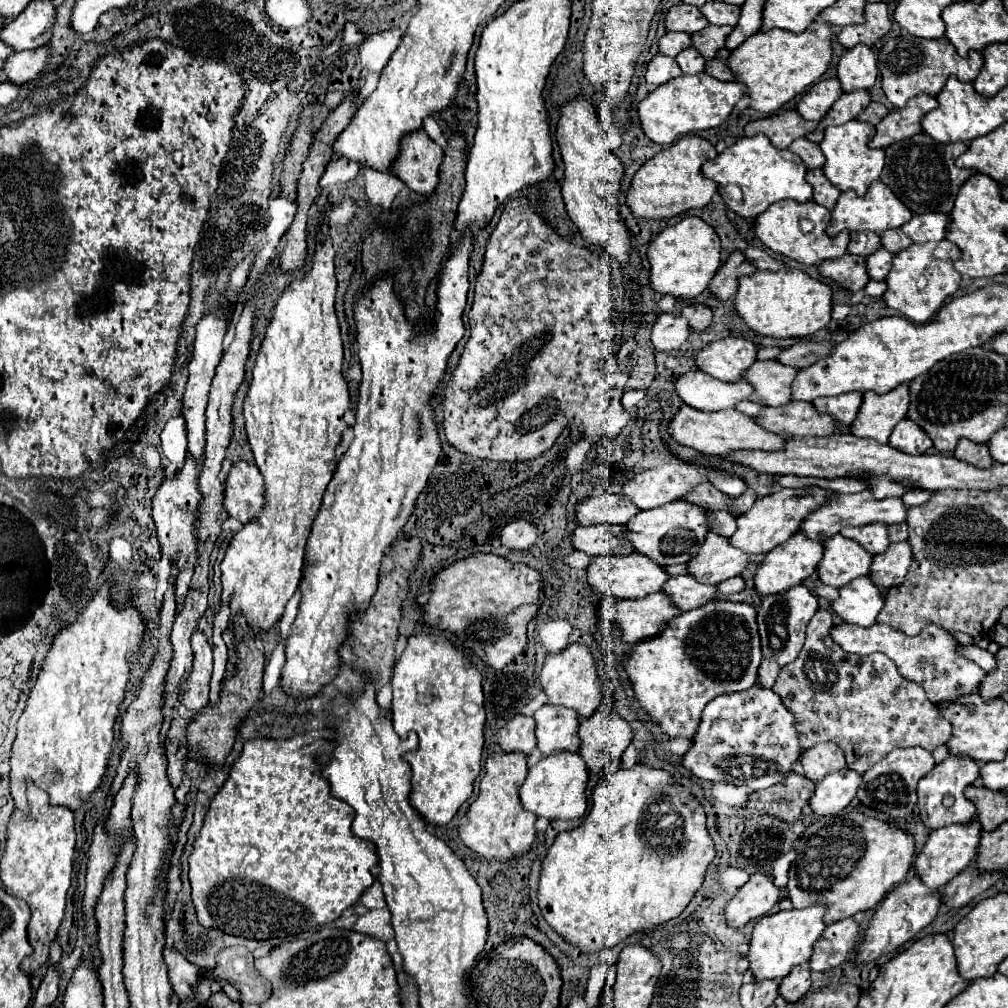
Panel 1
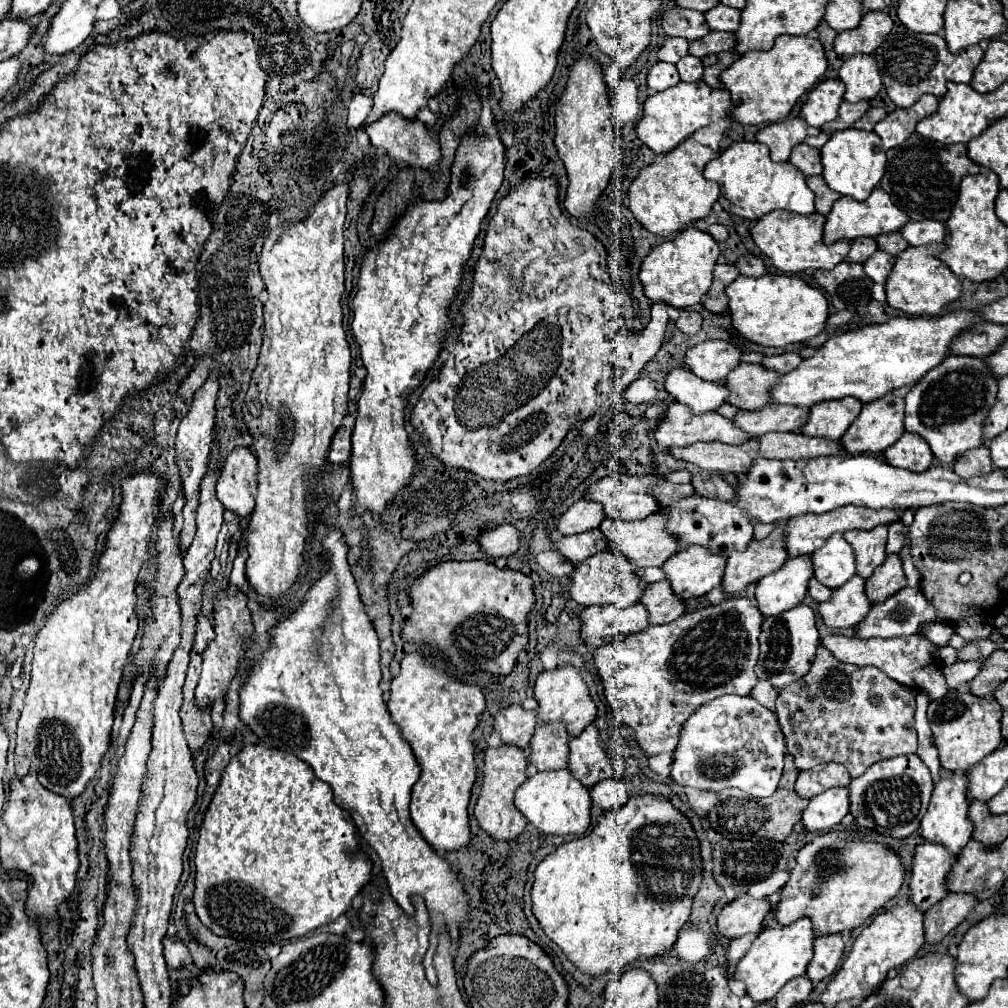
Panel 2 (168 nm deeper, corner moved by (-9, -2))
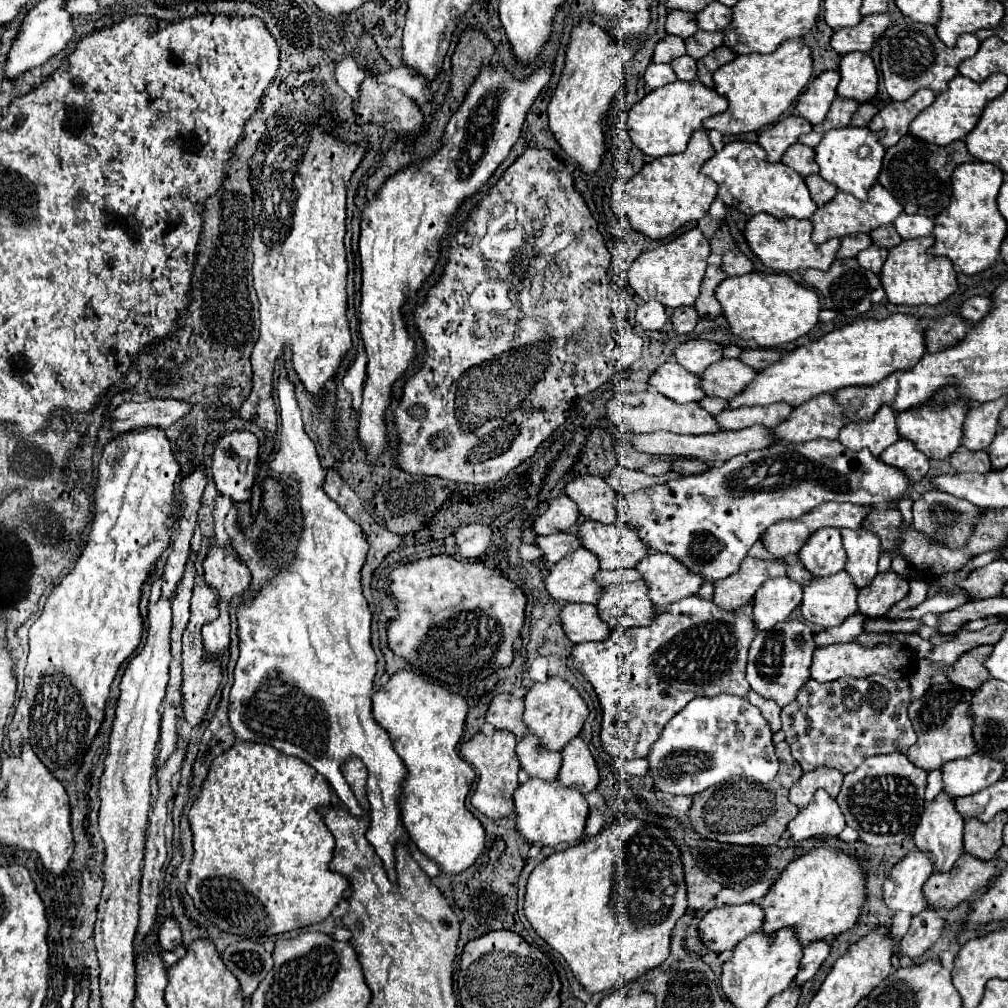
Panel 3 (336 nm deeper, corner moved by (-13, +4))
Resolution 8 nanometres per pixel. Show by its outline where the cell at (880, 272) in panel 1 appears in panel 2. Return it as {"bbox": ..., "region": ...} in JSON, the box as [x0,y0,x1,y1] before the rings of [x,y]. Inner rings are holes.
{"bbox":[863,251,895,283],"region":[[[875,251],[865,263],[863,263],[863,269],[865,273],[875,281],[875,283],[885,283],[889,273],[891,273],[891,267],[893,267],[893,261],[895,257],[885,253],[885,251]]]}

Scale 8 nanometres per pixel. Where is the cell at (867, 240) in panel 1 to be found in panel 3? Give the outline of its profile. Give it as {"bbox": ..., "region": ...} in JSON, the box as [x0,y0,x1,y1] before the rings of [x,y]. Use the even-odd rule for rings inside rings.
{"bbox":[837,233,871,259],"region":[[[857,233],[857,235],[849,235],[841,239],[841,247],[837,251],[837,259],[847,259],[847,257],[855,257],[859,251],[867,249],[871,245],[871,237],[867,233]]]}

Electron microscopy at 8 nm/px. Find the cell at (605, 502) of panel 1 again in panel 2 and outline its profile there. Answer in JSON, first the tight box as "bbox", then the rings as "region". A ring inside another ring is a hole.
{"bbox":[557,499,605,535],"region":[[[581,499],[563,513],[563,517],[559,519],[557,531],[561,535],[583,533],[589,529],[597,529],[603,519],[605,519],[605,509],[601,509],[601,505],[589,499]]]}

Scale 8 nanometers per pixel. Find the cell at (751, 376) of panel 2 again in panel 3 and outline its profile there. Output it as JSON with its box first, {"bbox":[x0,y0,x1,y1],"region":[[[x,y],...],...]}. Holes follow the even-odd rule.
{"bbox":[699,359,757,399],"region":[[[721,359],[717,363],[711,363],[709,371],[703,371],[699,379],[701,389],[705,389],[705,395],[731,399],[741,393],[755,375],[757,371],[741,363],[739,359]]]}

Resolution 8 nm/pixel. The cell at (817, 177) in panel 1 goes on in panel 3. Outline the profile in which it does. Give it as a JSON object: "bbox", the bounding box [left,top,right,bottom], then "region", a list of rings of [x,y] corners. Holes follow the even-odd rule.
{"bbox":[805,175,837,207],"region":[[[809,175],[809,177],[805,177],[805,185],[811,191],[811,199],[815,201],[817,207],[823,207],[837,193],[837,187],[829,185],[825,179],[821,179],[821,175]]]}

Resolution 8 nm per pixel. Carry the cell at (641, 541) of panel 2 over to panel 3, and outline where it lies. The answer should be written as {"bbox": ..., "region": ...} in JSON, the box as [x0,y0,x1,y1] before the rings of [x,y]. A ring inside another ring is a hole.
{"bbox":[577,521,649,569],"region":[[[585,521],[577,527],[577,537],[587,551],[597,555],[601,569],[629,569],[649,553],[637,531],[621,525]]]}

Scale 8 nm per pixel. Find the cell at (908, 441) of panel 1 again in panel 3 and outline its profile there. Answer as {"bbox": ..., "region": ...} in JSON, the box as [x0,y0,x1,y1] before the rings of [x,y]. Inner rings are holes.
{"bbox":[881,439,929,483],"region":[[[899,439],[897,443],[893,443],[893,447],[887,447],[881,453],[881,461],[903,471],[911,479],[911,483],[921,481],[929,471],[929,459],[907,439]]]}

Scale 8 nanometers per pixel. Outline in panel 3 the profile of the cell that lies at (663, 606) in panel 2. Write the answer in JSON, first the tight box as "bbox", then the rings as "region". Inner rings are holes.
{"bbox":[597,581,655,629],"region":[[[635,581],[635,583],[621,583],[621,585],[613,585],[613,587],[603,587],[601,599],[597,601],[597,613],[601,615],[601,619],[615,629],[617,625],[621,627],[637,627],[637,625],[649,625],[655,617],[653,613],[653,605],[647,597],[647,585],[643,581]]]}

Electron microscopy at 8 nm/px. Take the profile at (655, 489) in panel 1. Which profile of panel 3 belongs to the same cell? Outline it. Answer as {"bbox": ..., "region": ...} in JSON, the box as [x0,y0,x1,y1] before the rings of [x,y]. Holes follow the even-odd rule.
{"bbox":[565,477,619,525],"region":[[[577,477],[565,485],[565,495],[577,503],[583,517],[605,525],[617,521],[619,497],[603,477]]]}

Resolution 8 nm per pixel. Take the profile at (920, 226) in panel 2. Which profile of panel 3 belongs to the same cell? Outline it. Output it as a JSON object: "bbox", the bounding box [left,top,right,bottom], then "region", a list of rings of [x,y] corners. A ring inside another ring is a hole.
{"bbox":[893,215,933,239],"region":[[[899,215],[893,221],[897,233],[903,239],[917,239],[933,233],[933,219],[925,219],[923,215]]]}

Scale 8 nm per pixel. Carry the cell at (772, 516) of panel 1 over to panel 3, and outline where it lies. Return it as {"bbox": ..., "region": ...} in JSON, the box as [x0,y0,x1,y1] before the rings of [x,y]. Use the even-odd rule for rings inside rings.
{"bbox":[713,555,785,611],"region":[[[747,555],[735,575],[715,583],[713,603],[723,611],[739,611],[753,599],[757,589],[773,577],[785,577],[785,563],[761,561]]]}

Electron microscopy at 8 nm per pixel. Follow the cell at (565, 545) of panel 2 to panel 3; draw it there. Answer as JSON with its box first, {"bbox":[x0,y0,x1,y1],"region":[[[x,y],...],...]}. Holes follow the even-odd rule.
{"bbox":[535,533,581,563],"region":[[[553,533],[545,537],[537,537],[535,545],[543,551],[543,559],[549,563],[557,563],[569,551],[575,551],[577,547],[581,547],[577,535],[571,535],[571,533]]]}

